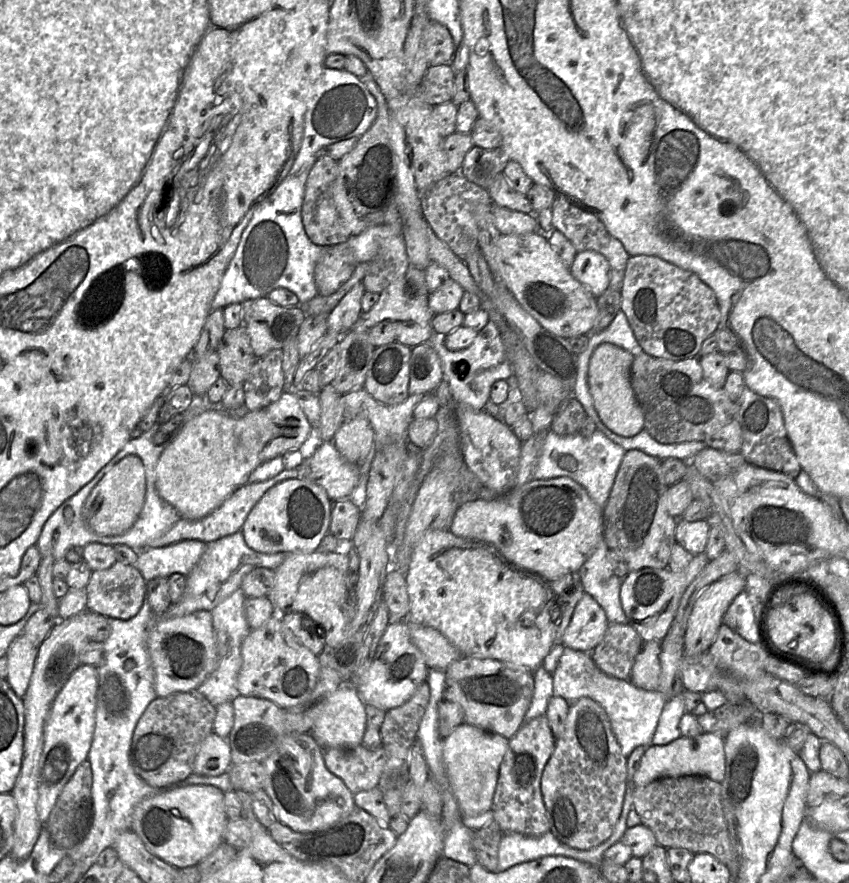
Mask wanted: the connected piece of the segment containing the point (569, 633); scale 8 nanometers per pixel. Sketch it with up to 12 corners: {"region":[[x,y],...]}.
{"region":[[584,592],[562,644],[591,653],[608,624],[603,609]]}

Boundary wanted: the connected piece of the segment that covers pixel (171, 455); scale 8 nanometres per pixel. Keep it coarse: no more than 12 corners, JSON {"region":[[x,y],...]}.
{"region":[[293,391],[205,411],[163,443],[156,490],[199,520],[258,466],[309,449]]}

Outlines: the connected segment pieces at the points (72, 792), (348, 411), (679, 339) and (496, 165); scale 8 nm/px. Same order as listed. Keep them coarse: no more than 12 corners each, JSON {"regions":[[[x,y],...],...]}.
{"regions":[[[86,759],[64,785],[45,823],[56,847],[71,849],[94,815]],[[364,388],[341,396],[344,420],[366,418],[377,445],[408,444],[414,408],[427,395],[385,405]],[[630,256],[621,310],[643,351],[697,357],[720,328],[714,291]],[[474,145],[459,173],[488,189],[503,172],[501,150]]]}

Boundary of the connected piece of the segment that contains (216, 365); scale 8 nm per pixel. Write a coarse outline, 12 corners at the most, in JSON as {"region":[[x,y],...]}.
{"region":[[217,351],[191,359],[187,385],[206,397],[220,377]]}

